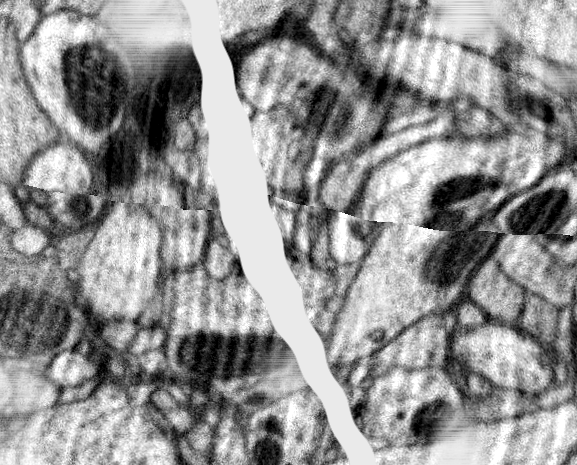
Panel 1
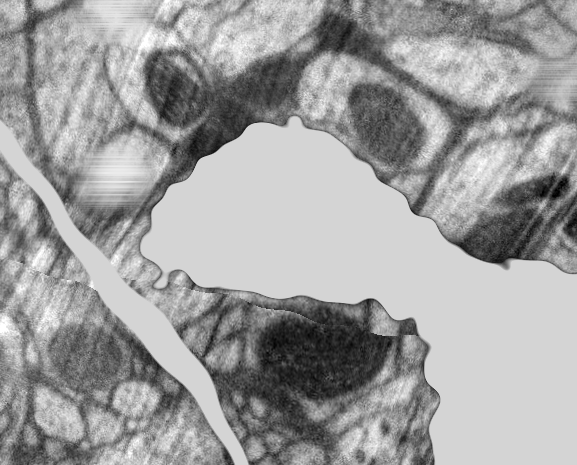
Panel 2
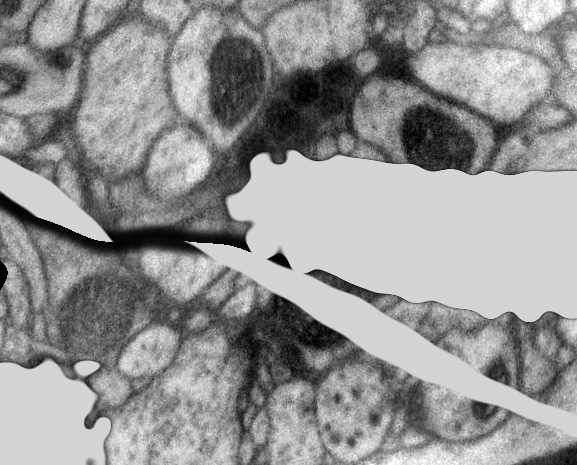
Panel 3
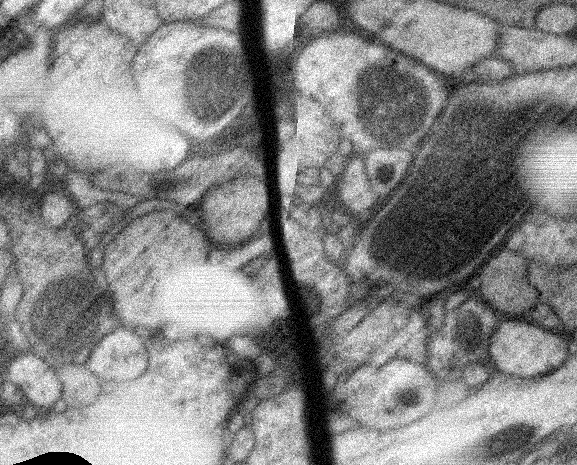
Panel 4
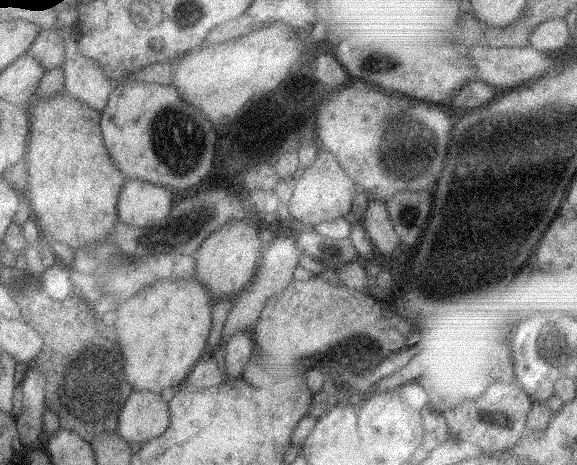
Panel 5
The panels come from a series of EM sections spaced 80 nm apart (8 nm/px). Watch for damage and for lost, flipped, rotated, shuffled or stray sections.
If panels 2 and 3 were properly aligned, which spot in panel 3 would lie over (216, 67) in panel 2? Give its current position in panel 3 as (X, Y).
(279, 55)

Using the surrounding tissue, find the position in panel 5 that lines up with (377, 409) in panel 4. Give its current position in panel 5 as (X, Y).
(485, 429)

